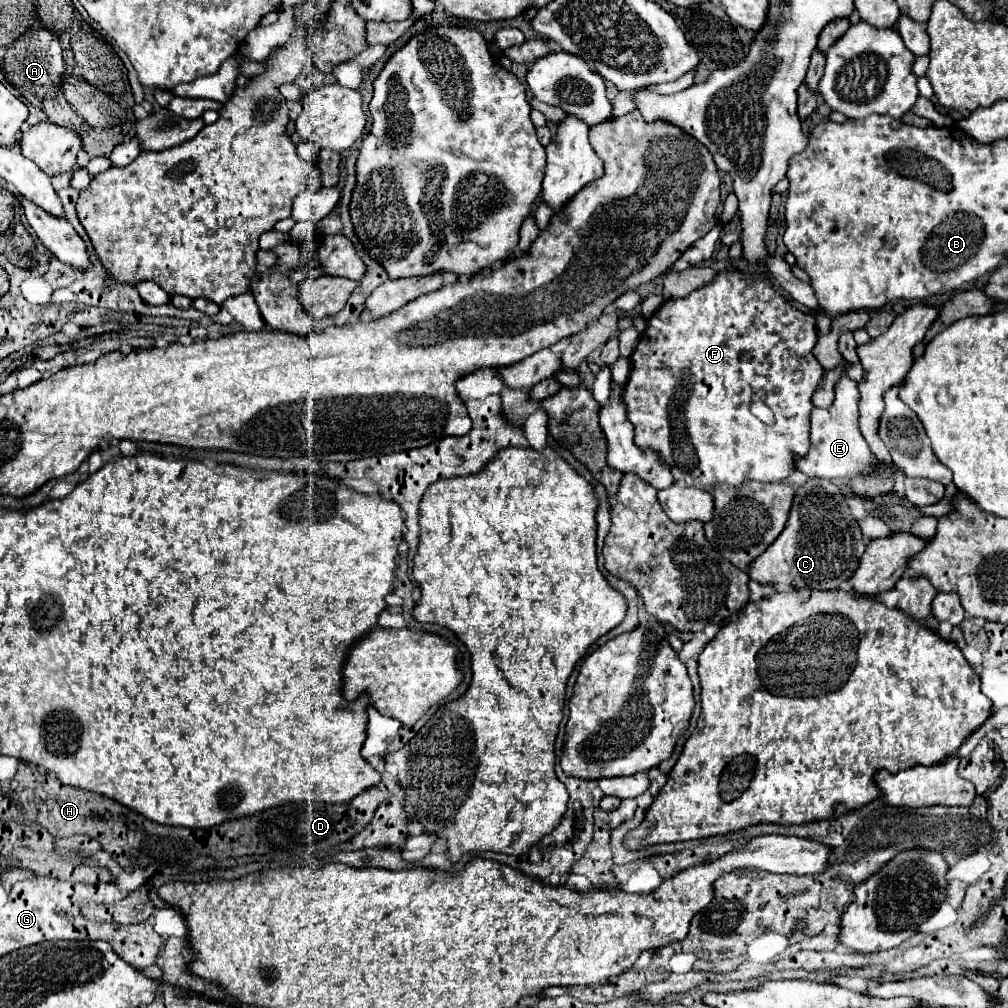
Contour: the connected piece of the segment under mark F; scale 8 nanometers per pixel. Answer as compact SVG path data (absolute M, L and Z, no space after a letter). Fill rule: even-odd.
M721 269L713 283L693 291L689 297L683 299L669 299L665 301L649 319L649 325L645 333L639 337L637 349L631 355L631 375L629 381L623 387L623 401L627 409L627 419L635 427L635 443L641 449L653 449L661 463L671 467L675 483L683 485L697 485L697 487L713 487L717 483L727 483L731 487L739 487L745 481L761 481L761 483L781 483L785 481L797 467L795 457L803 457L809 451L809 415L813 411L813 393L819 387L819 379L823 377L825 369L813 355L813 347L817 343L817 329L815 329L815 317L807 315L799 309L793 309L789 303L783 301L783 297L773 289L773 285L765 277L747 277L739 273L731 273ZM757 393L761 401L773 411L773 423L767 425L761 419L757 419L749 407L751 395Z

